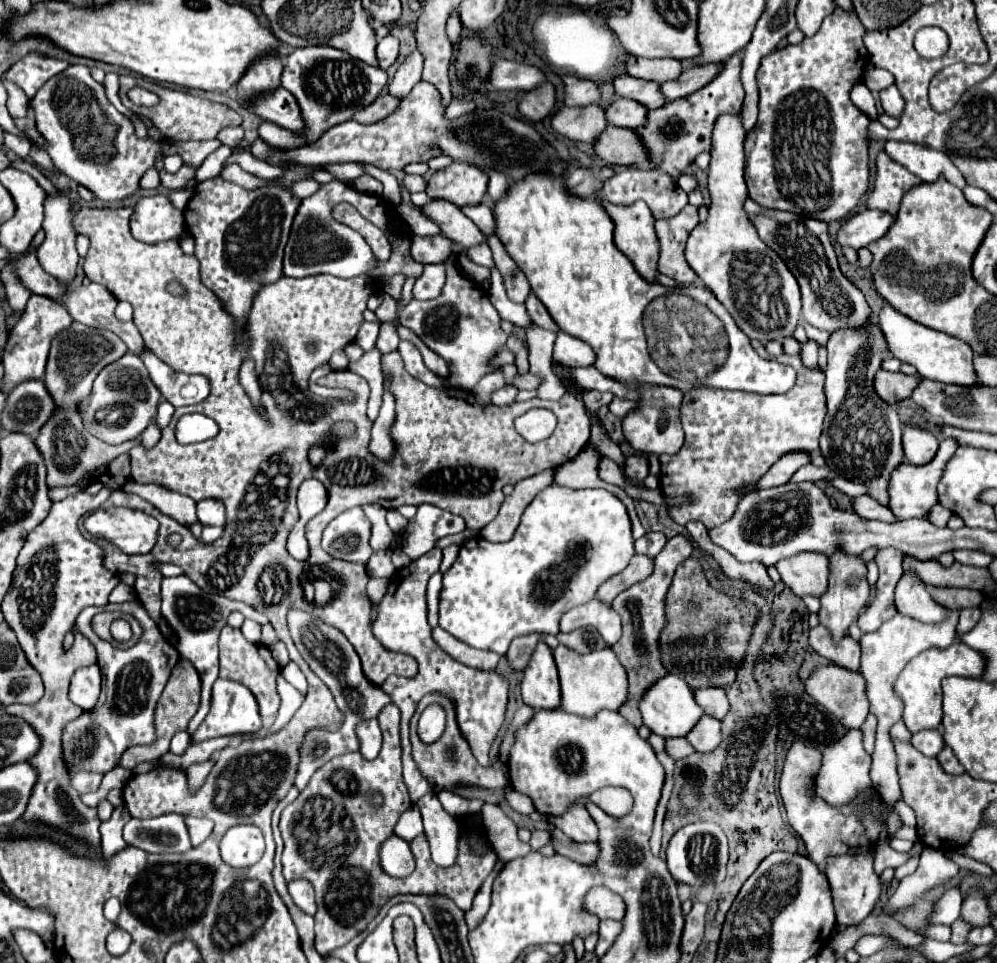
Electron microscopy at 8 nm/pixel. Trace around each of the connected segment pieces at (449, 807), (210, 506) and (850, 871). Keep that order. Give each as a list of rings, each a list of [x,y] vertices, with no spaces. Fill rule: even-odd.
[[[437,792],[437,798],[439,798],[439,802],[441,802],[441,806],[445,808],[445,812],[449,812],[449,814],[459,814],[461,810],[463,810],[463,814],[471,814],[471,812],[479,812],[481,810],[481,806],[483,804],[473,804],[469,798],[461,798],[461,796],[457,796],[457,794],[453,794],[453,792]]]
[[[205,498],[197,502],[197,516],[201,524],[207,526],[225,526],[225,506],[221,500]]]
[[[875,850],[865,856],[833,856],[829,858],[827,880],[833,896],[836,923],[839,925],[857,925],[875,908],[881,894],[881,878],[873,870]]]

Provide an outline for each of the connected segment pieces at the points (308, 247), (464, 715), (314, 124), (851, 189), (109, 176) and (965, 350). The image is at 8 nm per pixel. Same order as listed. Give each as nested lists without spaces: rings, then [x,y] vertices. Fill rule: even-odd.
[[[339,180],[323,184],[317,194],[305,198],[299,206],[299,212],[297,212],[293,228],[291,228],[289,242],[285,246],[283,274],[291,276],[291,278],[305,278],[305,276],[323,272],[323,274],[331,274],[337,278],[355,278],[363,272],[369,272],[375,280],[381,280],[381,282],[387,282],[389,276],[393,276],[397,272],[401,272],[405,276],[419,276],[419,270],[423,270],[423,266],[417,264],[415,260],[411,260],[411,256],[409,256],[409,246],[411,246],[409,236],[401,234],[401,232],[391,234],[387,220],[389,220],[389,212],[387,212],[385,202],[379,196],[369,196],[369,194],[357,192],[355,188],[351,188]],[[339,202],[353,204],[361,212],[363,218],[377,222],[377,226],[387,232],[387,236],[393,244],[393,254],[387,262],[375,262],[375,256],[369,252],[369,246],[363,240],[363,236],[359,236],[349,226],[343,226],[331,218],[331,208]]]
[[[433,548],[431,552],[423,554],[421,558],[413,560],[403,570],[397,570],[389,580],[389,590],[385,598],[379,602],[379,612],[373,624],[373,634],[379,636],[381,644],[387,650],[403,652],[403,654],[417,654],[419,672],[413,678],[401,678],[401,676],[389,676],[385,684],[381,686],[393,702],[401,710],[401,748],[403,781],[409,792],[413,794],[413,802],[417,802],[421,796],[429,794],[433,786],[421,776],[417,770],[417,764],[411,758],[411,742],[409,742],[409,720],[415,714],[415,708],[419,700],[427,692],[445,692],[453,696],[455,708],[457,708],[457,720],[459,728],[469,742],[471,750],[475,752],[475,758],[481,766],[489,766],[489,748],[497,736],[497,732],[503,726],[505,710],[507,710],[507,694],[509,694],[509,682],[499,676],[499,672],[493,668],[491,672],[483,672],[477,668],[469,668],[457,660],[453,660],[449,654],[445,654],[437,642],[431,636],[431,626],[427,622],[427,582],[429,578],[439,572],[441,564],[441,550]]]
[[[387,34],[377,44],[377,60],[379,60],[381,68],[369,66],[363,60],[351,58],[349,54],[345,54],[343,50],[337,50],[333,46],[293,48],[285,56],[281,86],[287,88],[297,98],[297,104],[301,108],[301,118],[303,118],[305,126],[301,130],[297,130],[295,134],[303,136],[305,144],[313,144],[331,126],[351,120],[355,112],[369,106],[387,86],[387,74],[383,72],[383,66],[389,68],[397,60],[397,54],[399,54],[399,40],[391,34]]]
[[[835,8],[835,12],[823,20],[815,36],[805,38],[799,46],[787,46],[763,58],[757,72],[759,118],[745,138],[745,182],[749,196],[759,206],[787,210],[829,224],[833,220],[845,220],[853,208],[861,204],[869,188],[869,156],[865,142],[869,118],[851,102],[849,92],[853,84],[861,80],[869,62],[867,48],[863,46],[863,32],[865,28],[855,14]]]
[[[69,66],[63,74],[57,74],[55,78],[51,78],[51,82],[45,82],[45,86],[39,90],[39,94],[33,100],[29,100],[27,118],[15,120],[15,124],[23,132],[27,132],[27,124],[33,124],[35,130],[37,130],[37,144],[47,150],[47,154],[51,156],[55,168],[61,174],[69,176],[79,186],[89,188],[95,194],[97,200],[101,200],[101,202],[117,202],[117,200],[131,198],[139,190],[141,176],[155,164],[155,156],[161,154],[161,146],[157,142],[153,142],[151,138],[139,140],[135,136],[135,128],[133,128],[131,120],[127,116],[123,116],[107,100],[105,92],[103,90],[97,92],[91,86],[83,88],[81,78],[91,80],[89,70],[85,66]]]
[[[889,304],[881,310],[879,324],[887,338],[889,352],[895,358],[899,358],[901,362],[913,364],[923,378],[943,382],[943,384],[957,384],[957,386],[979,386],[981,384],[975,374],[975,368],[973,368],[973,350],[967,342],[963,342],[955,336],[937,332],[937,330],[931,330],[923,324],[917,324],[911,318],[897,312]]]

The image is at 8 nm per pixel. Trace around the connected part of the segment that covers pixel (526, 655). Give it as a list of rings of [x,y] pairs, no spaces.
[[[527,634],[527,636],[517,636],[513,642],[511,642],[511,648],[507,652],[509,656],[509,662],[511,666],[517,670],[517,672],[523,672],[537,642],[541,640],[541,634]]]

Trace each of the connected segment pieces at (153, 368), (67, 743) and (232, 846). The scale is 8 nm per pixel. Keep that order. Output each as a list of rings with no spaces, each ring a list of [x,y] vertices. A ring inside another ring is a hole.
[[[149,348],[143,350],[141,360],[149,370],[153,384],[159,388],[163,398],[175,408],[199,404],[209,396],[209,380],[201,374],[181,374],[161,362]]]
[[[125,602],[125,604],[107,604],[107,606],[93,606],[85,608],[77,620],[75,630],[81,632],[91,640],[91,644],[97,648],[97,664],[101,668],[103,684],[101,684],[101,696],[93,710],[83,712],[67,730],[63,732],[63,754],[67,758],[67,766],[71,766],[71,774],[77,770],[93,770],[107,774],[113,770],[121,758],[121,754],[135,746],[135,744],[153,744],[155,742],[155,706],[159,700],[159,694],[163,692],[173,666],[179,660],[179,652],[175,646],[167,642],[167,638],[159,632],[157,624],[149,618],[147,610],[141,602]],[[103,610],[133,610],[133,618],[143,626],[143,634],[139,642],[129,650],[119,650],[101,640],[91,630],[91,618],[97,612]]]
[[[233,826],[221,838],[221,858],[231,868],[247,868],[259,862],[265,852],[265,840],[257,826]]]

